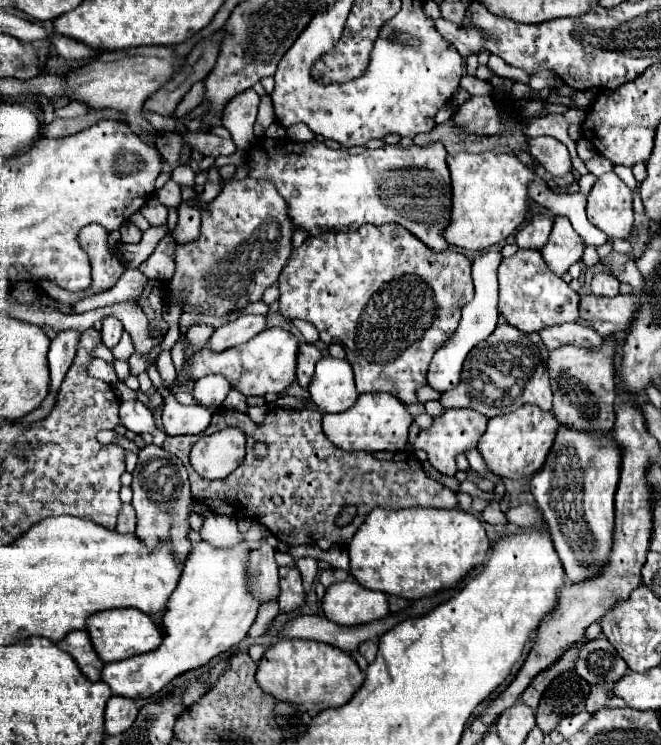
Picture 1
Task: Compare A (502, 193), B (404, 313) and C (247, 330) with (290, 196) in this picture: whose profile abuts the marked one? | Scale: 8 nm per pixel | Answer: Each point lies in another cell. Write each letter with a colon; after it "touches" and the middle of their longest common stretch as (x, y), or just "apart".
A: touches (451, 201)
B: touches (388, 223)
C: apart

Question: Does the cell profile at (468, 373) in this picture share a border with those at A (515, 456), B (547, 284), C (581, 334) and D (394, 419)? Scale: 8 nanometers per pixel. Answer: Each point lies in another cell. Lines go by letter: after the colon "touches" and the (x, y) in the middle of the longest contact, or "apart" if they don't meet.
A: touches (519, 406)
B: touches (520, 329)
C: touches (542, 342)
D: apart

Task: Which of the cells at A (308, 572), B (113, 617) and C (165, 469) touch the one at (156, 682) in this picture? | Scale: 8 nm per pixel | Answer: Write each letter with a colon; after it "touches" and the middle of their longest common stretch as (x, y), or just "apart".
A: apart
B: touches (142, 653)
C: touches (187, 554)

